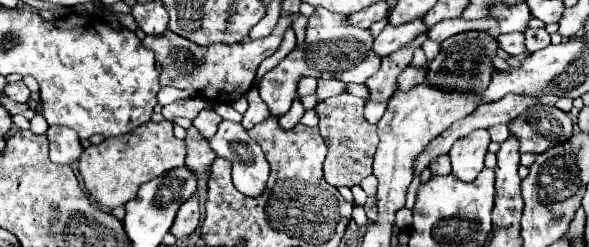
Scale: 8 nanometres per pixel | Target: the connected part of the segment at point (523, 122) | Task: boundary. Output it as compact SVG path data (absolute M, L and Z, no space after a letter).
M537 104L533 108L527 108L521 116L517 116L517 120L509 124L509 130L521 142L519 152L539 154L545 152L545 148L567 140L573 132L571 126L573 124L569 114L557 110L555 106Z

